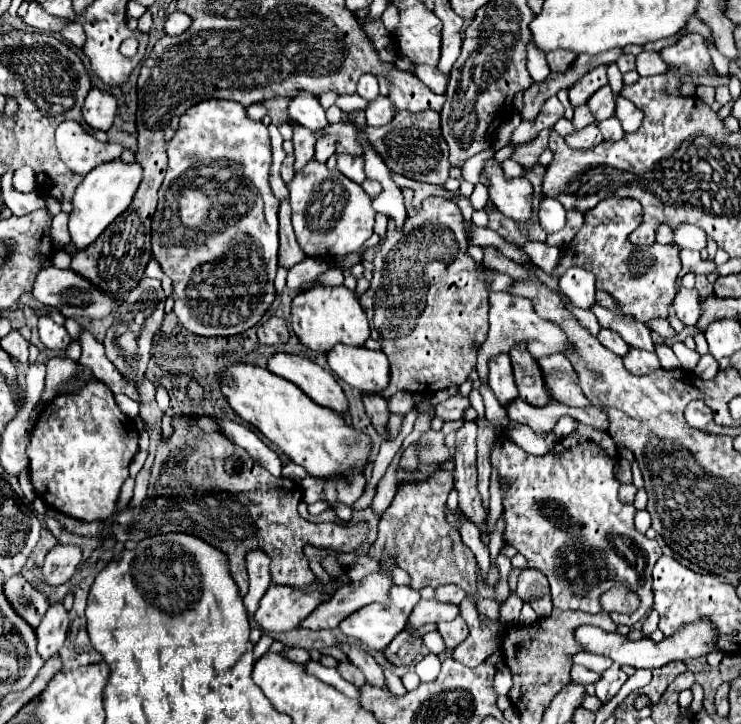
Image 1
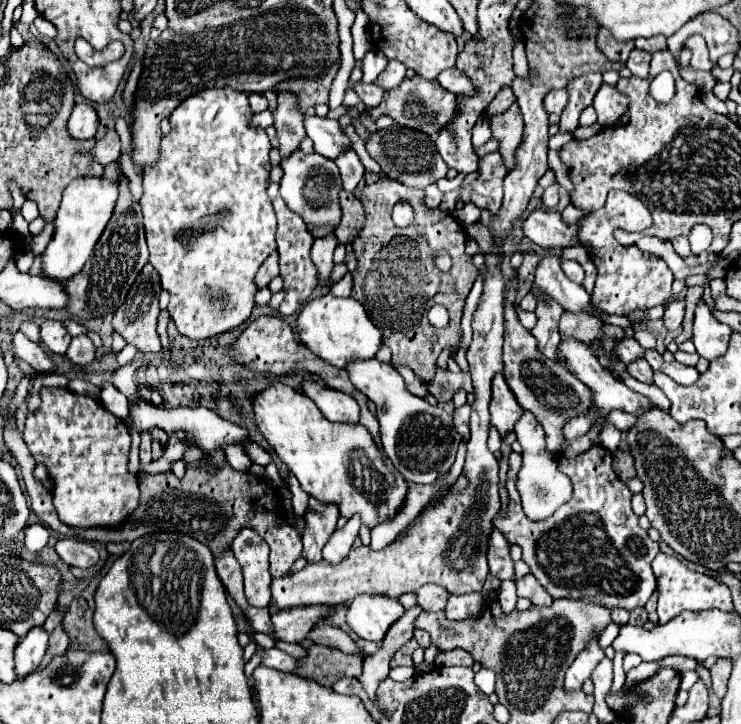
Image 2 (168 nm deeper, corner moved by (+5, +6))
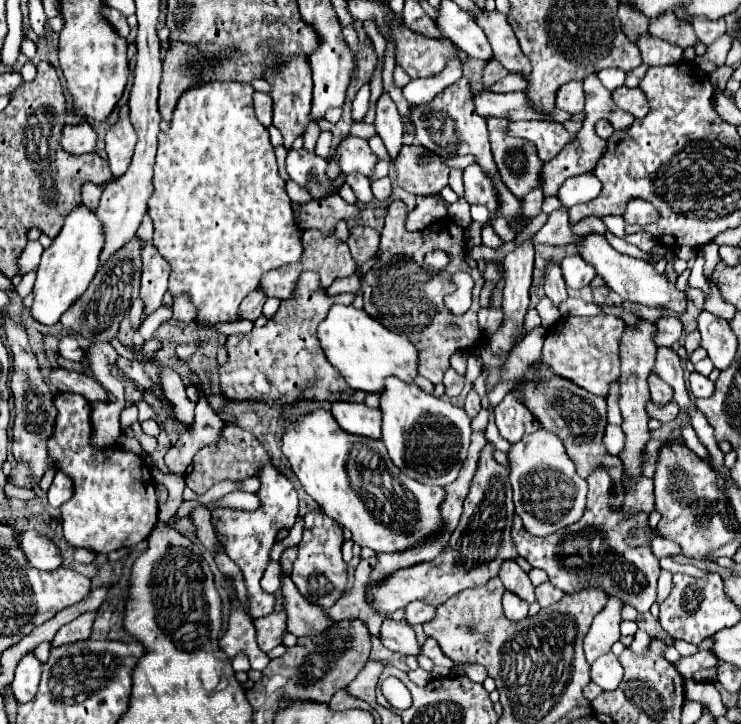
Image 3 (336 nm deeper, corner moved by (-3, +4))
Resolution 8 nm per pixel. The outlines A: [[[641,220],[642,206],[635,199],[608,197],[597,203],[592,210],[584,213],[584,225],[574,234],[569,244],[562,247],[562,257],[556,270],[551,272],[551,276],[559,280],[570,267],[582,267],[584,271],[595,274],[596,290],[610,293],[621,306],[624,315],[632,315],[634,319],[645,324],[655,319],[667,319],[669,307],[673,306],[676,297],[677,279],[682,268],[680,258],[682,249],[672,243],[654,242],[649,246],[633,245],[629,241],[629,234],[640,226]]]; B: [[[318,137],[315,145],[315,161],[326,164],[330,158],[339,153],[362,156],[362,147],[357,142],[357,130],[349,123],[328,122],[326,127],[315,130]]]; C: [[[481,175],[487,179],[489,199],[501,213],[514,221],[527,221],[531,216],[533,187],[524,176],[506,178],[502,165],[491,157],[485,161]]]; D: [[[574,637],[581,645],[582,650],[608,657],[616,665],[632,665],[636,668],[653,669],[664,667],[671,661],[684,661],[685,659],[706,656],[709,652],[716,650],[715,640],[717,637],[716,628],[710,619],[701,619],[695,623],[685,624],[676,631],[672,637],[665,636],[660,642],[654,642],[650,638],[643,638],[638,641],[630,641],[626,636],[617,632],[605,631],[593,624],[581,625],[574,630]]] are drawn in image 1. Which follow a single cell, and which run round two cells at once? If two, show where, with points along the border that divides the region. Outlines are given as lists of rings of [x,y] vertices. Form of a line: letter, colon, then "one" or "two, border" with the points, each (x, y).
A: one
B: two, border (318, 138), (331, 135), (335, 139), (336, 153)
C: one
D: one

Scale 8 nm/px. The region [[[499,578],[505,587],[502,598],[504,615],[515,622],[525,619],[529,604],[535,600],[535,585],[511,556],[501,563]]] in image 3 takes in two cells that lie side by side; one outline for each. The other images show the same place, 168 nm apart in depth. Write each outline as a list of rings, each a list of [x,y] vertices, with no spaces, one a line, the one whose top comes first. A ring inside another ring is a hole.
[[[508,556],[501,563],[499,570],[499,578],[505,587],[505,590],[516,593],[517,597],[521,597],[529,604],[535,600],[535,585],[530,582],[530,578],[525,573],[513,557]]]
[[[505,590],[502,605],[504,615],[506,615],[510,621],[518,622],[528,616],[529,603],[521,599],[521,597],[517,597],[516,593],[512,593],[512,591]]]

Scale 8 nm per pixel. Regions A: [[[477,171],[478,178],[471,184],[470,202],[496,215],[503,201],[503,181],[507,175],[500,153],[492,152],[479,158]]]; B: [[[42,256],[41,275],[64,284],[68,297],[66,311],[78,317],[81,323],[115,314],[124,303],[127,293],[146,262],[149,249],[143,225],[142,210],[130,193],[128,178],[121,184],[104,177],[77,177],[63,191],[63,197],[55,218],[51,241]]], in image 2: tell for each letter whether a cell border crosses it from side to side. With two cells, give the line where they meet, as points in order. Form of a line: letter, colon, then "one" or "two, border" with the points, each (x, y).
A: one
B: two, border (119, 184), (112, 214), (90, 256), (81, 269), (64, 284)

